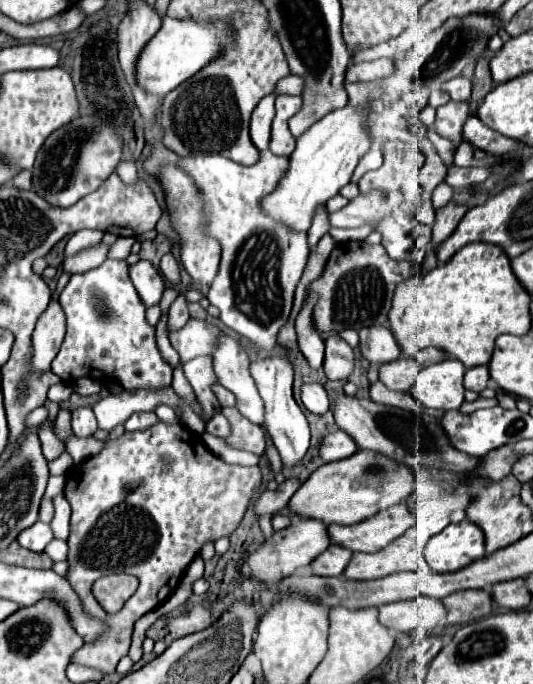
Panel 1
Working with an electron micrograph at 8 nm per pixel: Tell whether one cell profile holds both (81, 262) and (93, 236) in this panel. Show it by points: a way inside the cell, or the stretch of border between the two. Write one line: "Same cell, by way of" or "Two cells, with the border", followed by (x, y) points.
Two cells, with the border (64, 257), (76, 254), (78, 251), (84, 250), (85, 248), (90, 248), (91, 246), (94, 246), (95, 244), (102, 242)

